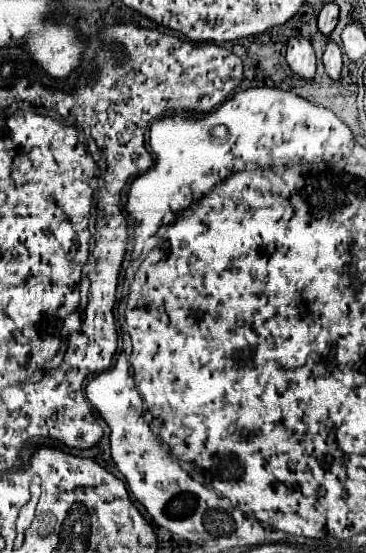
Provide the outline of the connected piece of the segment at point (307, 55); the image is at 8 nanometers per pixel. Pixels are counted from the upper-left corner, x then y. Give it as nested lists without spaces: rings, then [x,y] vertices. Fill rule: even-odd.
[[[303,36],[289,38],[287,64],[295,74],[299,74],[303,78],[313,78],[313,74],[315,74],[315,52],[313,52],[313,46],[307,38],[303,38]]]

